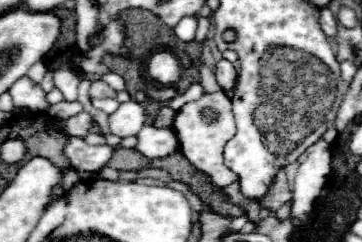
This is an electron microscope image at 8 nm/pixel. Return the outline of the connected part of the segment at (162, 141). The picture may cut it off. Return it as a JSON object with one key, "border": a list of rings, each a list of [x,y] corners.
{"border":[[[144,124],[138,132],[136,150],[140,150],[146,158],[162,158],[180,150],[180,140],[174,128],[154,128]]]}

